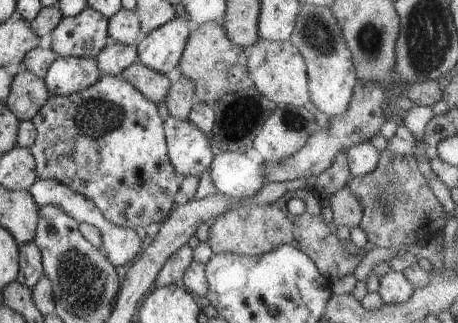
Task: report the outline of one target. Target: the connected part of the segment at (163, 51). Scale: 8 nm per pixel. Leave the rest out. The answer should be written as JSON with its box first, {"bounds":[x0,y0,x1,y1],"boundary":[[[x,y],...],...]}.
{"bounds":[139,17,188,74],"boundary":[[[174,17],[158,29],[152,30],[139,44],[139,62],[161,74],[178,68],[188,36],[188,17]]]}

